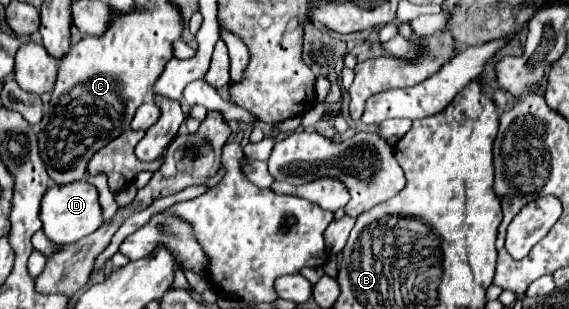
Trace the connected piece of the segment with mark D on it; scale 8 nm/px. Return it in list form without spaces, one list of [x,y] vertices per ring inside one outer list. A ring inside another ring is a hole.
[[[74,182],[74,184],[64,184],[64,186],[50,186],[46,196],[42,198],[42,208],[40,216],[44,222],[44,232],[46,236],[56,242],[56,244],[72,244],[78,242],[80,238],[96,232],[102,224],[102,206],[98,202],[98,190],[90,182]]]

